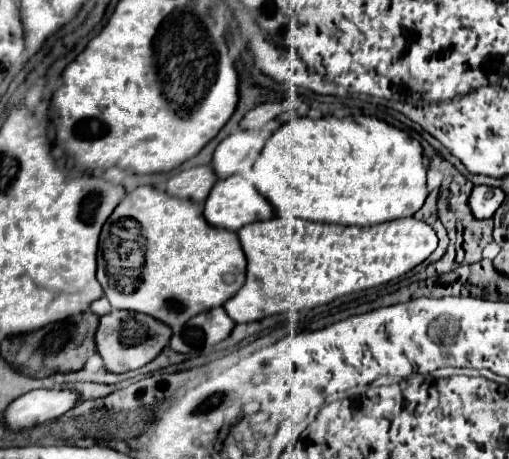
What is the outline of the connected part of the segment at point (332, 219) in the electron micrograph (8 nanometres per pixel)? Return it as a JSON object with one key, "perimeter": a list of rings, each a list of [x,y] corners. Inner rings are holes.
{"perimeter":[[[326,115],[321,118],[313,119],[308,116],[301,118],[291,118],[287,124],[283,124],[265,144],[265,148],[261,150],[257,162],[253,164],[253,180],[257,190],[271,202],[273,212],[277,210],[277,216],[287,218],[289,214],[293,218],[303,218],[303,220],[311,220],[311,222],[329,222],[329,224],[343,224],[343,226],[373,226],[373,224],[381,224],[385,220],[397,220],[397,218],[407,218],[413,216],[425,202],[427,198],[427,182],[425,182],[425,174],[427,168],[423,164],[423,148],[417,140],[413,140],[407,132],[375,118],[375,116],[360,115],[347,116],[343,120],[333,115]]]}

